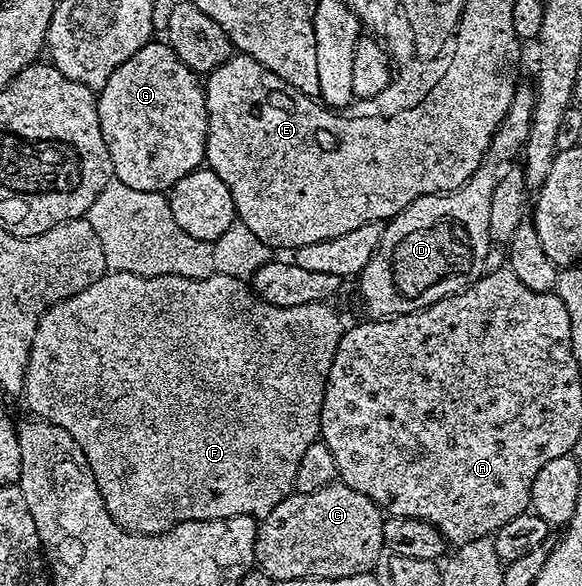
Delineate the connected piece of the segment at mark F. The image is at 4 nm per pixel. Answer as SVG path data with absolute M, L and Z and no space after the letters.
M107 271L100 279L96 279L96 283L84 287L84 291L80 291L63 301L58 301L52 308L46 310L36 327L36 335L32 339L32 347L30 348L28 363L26 364L26 381L20 390L20 397L26 400L26 405L34 412L31 414L35 418L50 421L56 427L64 427L64 431L68 431L68 435L72 435L72 439L76 439L76 443L84 451L84 455L92 467L92 475L96 479L96 487L104 499L104 507L108 511L108 515L112 515L112 519L121 529L126 529L129 533L163 533L171 529L172 526L179 525L185 521L211 521L212 519L228 519L236 515L261 519L269 515L272 507L276 507L276 503L280 503L285 497L290 496L294 489L296 467L299 466L301 456L304 455L304 451L308 451L310 444L319 440L320 437L318 428L320 427L322 400L326 390L326 376L332 367L332 359L336 355L336 347L340 343L344 332L344 324L342 325L341 319L329 309L330 307L326 303L297 305L296 307L276 307L263 301L261 296L255 293L253 288L243 278L224 275L223 273L213 273L208 279L184 279L180 275L141 277L131 273Z

